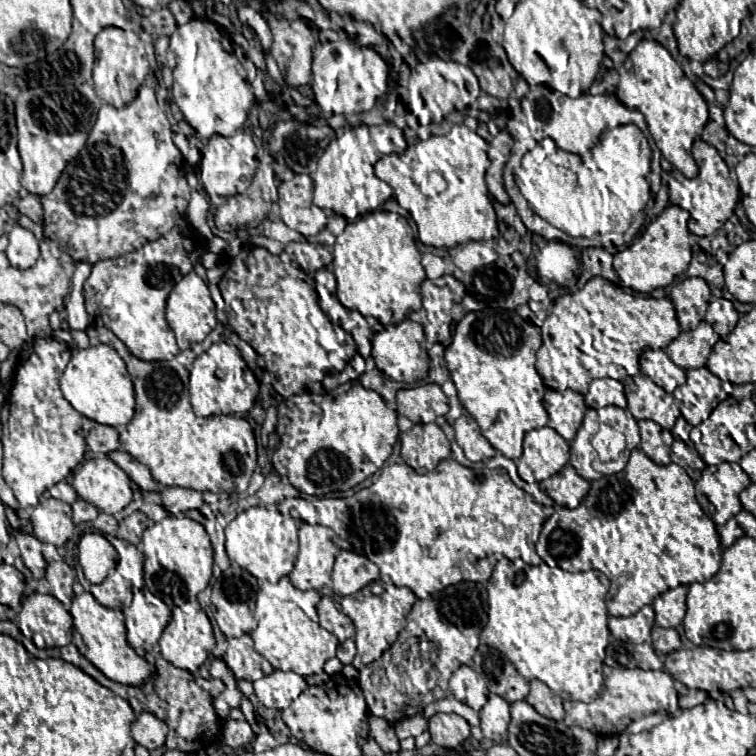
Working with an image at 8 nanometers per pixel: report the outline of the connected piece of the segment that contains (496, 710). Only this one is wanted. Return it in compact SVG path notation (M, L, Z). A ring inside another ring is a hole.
M489 695L489 701L481 709L481 731L493 743L507 743L509 703L499 695Z

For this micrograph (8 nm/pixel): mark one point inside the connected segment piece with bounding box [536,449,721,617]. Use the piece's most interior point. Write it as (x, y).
(643, 553)

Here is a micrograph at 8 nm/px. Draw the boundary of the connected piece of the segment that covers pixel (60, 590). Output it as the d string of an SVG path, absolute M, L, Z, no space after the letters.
M51 561L45 567L45 579L49 581L51 595L69 609L73 599L73 569L65 561Z

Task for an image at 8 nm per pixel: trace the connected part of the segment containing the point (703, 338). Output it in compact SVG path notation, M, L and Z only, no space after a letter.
M701 321L697 329L683 331L677 339L673 339L665 347L665 351L675 365L689 371L689 369L705 367L707 357L717 341L719 341L719 335L713 331L713 327Z

